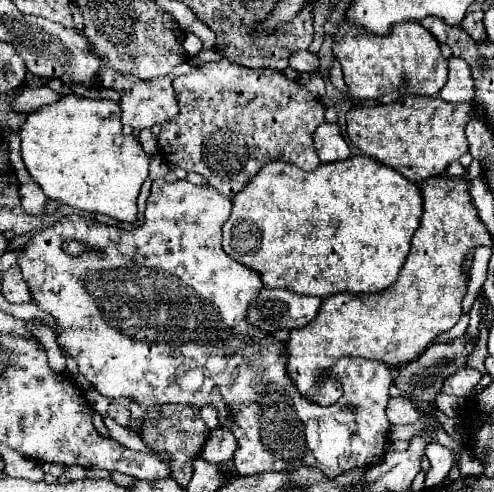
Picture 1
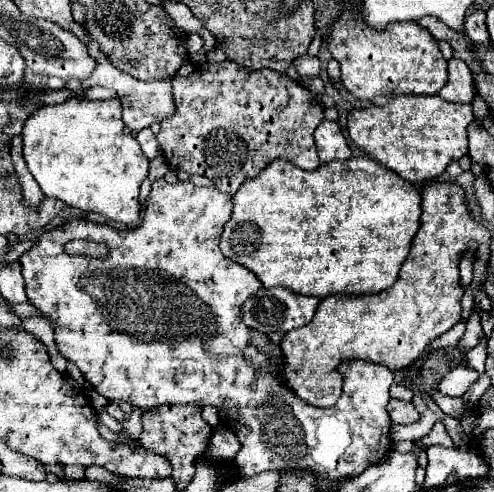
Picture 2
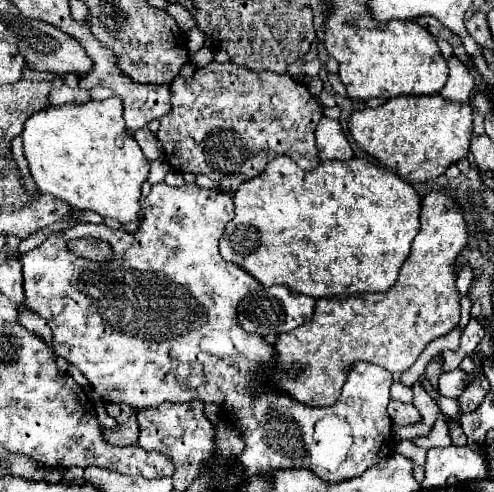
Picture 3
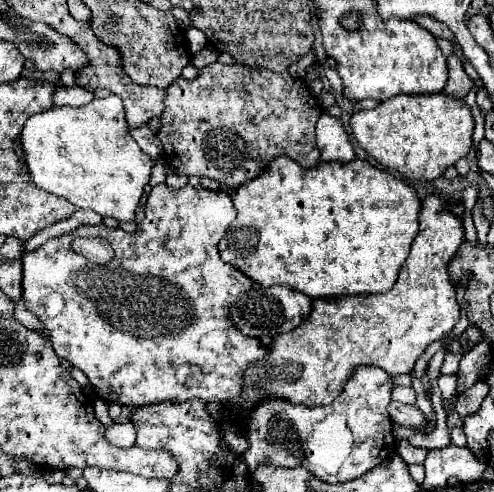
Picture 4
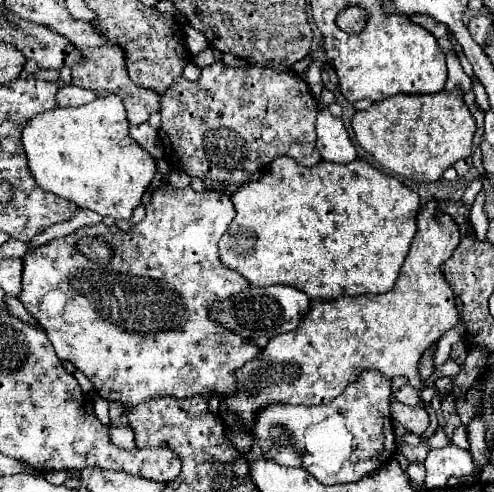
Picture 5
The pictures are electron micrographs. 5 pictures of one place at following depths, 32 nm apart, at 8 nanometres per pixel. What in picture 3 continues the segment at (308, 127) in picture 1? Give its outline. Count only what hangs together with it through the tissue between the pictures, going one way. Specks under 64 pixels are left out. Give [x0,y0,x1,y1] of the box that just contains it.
[158,62,322,194]

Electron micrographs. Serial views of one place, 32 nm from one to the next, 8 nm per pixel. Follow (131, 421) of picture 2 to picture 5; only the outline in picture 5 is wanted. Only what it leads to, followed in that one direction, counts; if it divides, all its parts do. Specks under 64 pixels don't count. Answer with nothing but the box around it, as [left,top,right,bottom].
[110,426,134,448]

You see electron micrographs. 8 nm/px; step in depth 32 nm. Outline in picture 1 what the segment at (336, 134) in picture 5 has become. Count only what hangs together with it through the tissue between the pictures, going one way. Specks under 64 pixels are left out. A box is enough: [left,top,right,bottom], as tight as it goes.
[314,122,350,162]

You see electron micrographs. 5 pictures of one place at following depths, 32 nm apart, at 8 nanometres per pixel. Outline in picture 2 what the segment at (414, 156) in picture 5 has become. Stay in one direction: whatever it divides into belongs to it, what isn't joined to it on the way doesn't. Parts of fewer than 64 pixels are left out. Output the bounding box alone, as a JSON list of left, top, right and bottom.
[348,96,474,184]

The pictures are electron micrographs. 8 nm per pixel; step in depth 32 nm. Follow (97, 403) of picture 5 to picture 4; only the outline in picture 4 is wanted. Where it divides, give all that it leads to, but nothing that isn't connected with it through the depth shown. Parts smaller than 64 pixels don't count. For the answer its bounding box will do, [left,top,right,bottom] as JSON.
[94,398,114,426]

